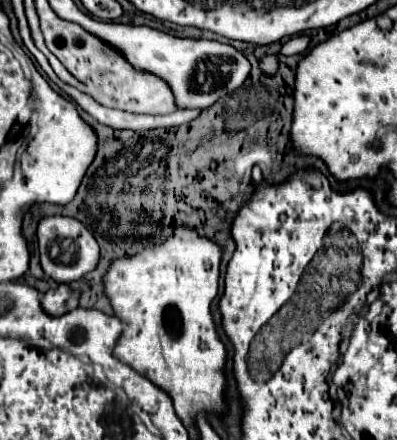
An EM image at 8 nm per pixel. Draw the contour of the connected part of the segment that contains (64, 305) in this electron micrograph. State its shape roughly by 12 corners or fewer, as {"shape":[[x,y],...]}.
{"shape":[[69,285],[49,289],[41,309],[53,317],[73,311],[79,295]]}

